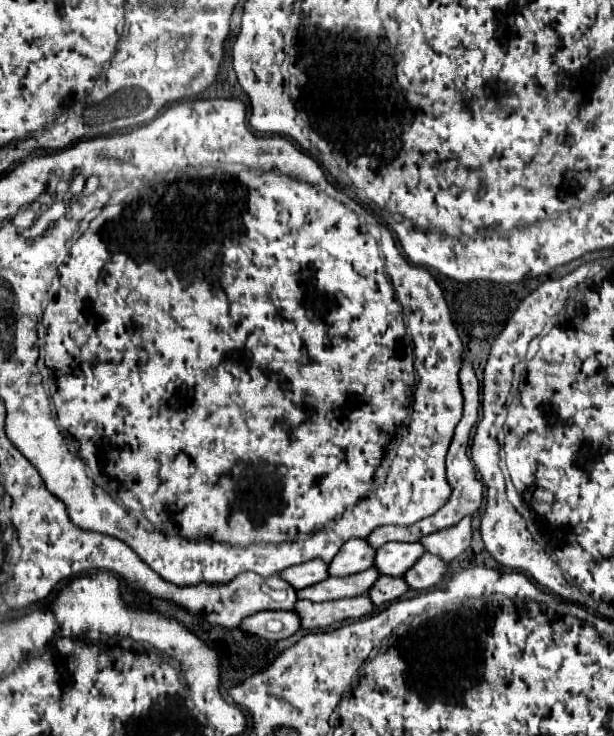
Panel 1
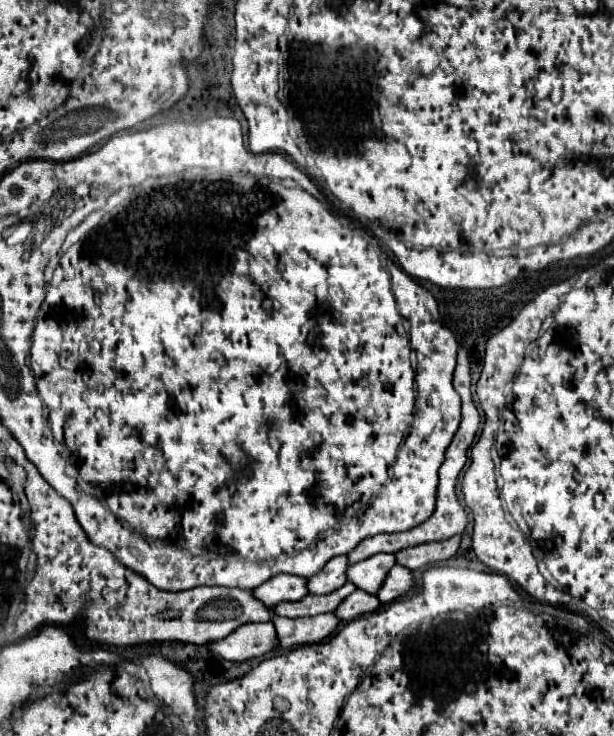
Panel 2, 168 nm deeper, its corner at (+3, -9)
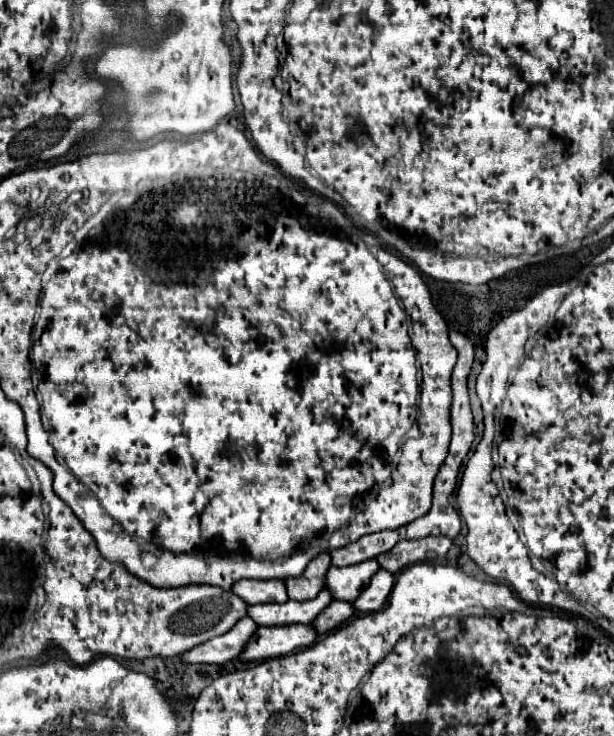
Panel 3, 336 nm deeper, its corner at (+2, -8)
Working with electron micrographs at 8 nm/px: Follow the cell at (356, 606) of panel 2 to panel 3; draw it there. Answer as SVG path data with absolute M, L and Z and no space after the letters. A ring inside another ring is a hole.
M332 601L332 603L312 621L312 627L316 629L318 635L326 635L326 633L334 631L338 625L342 625L344 621L348 621L352 615L354 615L354 611L350 609L350 603Z

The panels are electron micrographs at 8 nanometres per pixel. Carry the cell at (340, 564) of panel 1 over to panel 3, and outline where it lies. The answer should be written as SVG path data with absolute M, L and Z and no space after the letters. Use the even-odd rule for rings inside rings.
M318 553L300 577L284 579L288 597L294 599L294 601L314 599L318 595L318 591L322 591L322 581L324 581L324 575L326 575L328 567L330 567L330 555L328 553Z

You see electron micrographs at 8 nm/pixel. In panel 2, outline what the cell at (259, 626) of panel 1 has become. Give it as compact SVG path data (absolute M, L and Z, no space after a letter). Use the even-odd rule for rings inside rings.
M253 622L239 626L221 642L211 642L207 646L225 660L237 662L273 652L277 648L277 642L279 638L273 622Z

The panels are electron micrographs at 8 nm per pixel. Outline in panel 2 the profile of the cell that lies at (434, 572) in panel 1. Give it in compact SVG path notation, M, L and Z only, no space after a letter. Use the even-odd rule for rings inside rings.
M393 566L389 570L389 576L383 584L383 588L377 592L377 598L383 602L383 604L389 604L397 598L403 598L403 596L411 596L415 594L415 578L413 578L413 572L409 572L405 566Z

